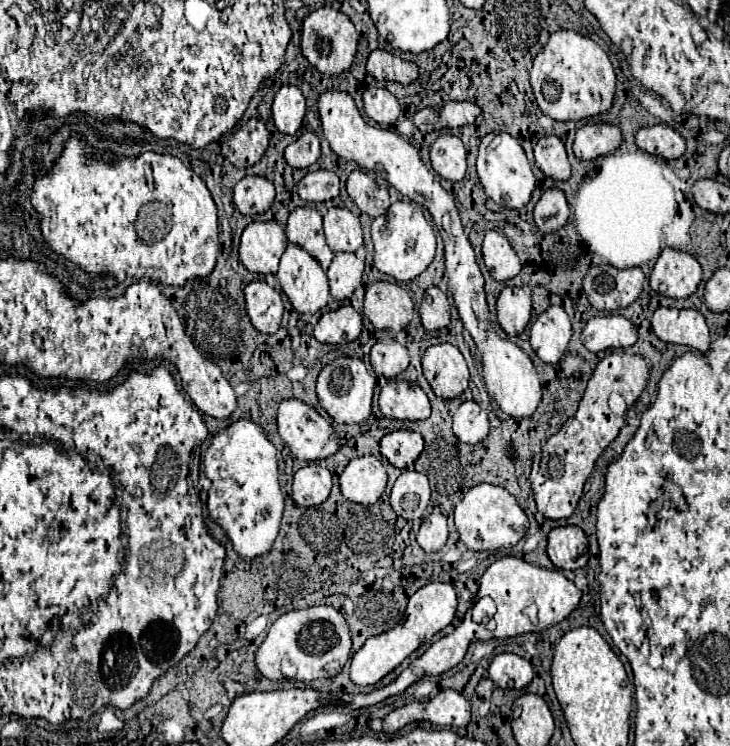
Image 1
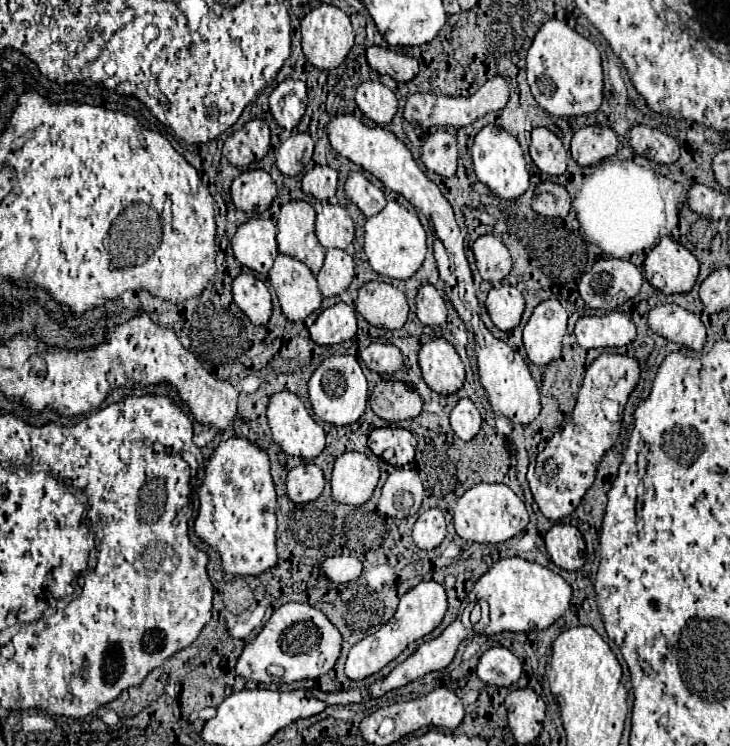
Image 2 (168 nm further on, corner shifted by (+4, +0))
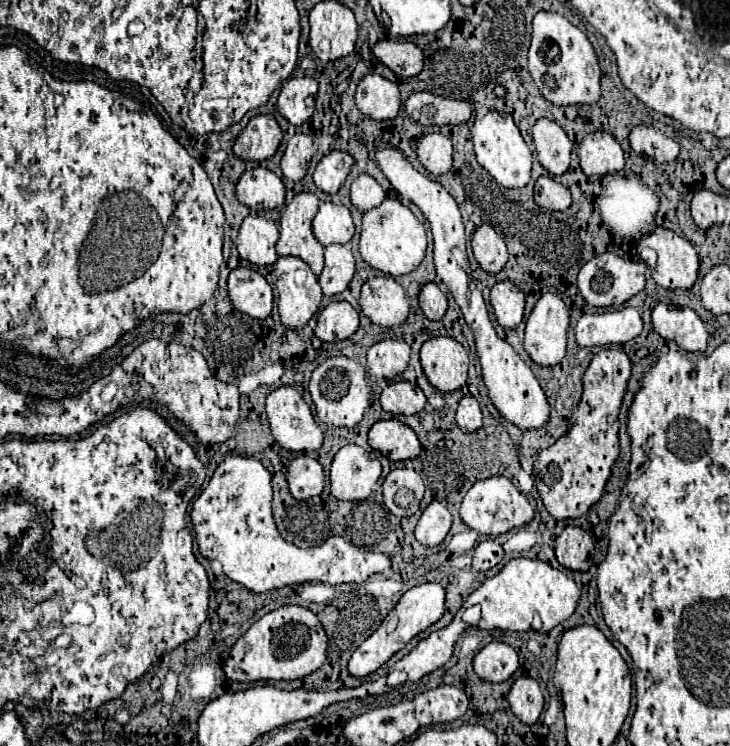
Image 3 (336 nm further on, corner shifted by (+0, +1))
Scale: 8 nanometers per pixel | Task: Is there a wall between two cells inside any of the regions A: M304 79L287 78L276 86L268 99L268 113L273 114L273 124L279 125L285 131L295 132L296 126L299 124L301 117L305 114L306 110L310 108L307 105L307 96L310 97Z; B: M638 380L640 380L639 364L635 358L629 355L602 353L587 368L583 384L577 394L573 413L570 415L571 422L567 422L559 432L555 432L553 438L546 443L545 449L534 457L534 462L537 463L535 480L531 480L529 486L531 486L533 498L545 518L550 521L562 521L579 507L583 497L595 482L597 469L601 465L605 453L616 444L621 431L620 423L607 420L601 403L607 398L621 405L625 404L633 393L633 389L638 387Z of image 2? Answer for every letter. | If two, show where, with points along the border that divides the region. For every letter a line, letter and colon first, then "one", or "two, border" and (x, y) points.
A: one
B: one

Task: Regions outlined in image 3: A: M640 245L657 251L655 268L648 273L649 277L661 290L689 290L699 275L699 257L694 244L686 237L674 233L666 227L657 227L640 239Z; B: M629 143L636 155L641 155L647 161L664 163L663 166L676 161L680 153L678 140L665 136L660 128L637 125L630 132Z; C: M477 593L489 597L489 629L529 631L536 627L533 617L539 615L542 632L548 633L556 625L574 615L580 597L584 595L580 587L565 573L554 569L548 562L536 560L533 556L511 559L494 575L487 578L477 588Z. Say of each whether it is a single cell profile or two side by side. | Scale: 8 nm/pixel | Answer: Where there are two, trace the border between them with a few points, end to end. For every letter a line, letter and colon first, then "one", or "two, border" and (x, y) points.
A: one
B: one
C: one

